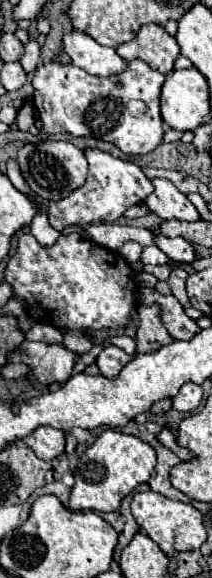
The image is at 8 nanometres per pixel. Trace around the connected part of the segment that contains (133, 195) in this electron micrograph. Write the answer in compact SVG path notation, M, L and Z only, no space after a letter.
M86 150L84 154L86 154L88 166L90 166L86 184L82 188L74 190L68 198L48 204L50 224L60 232L72 224L90 224L96 220L114 222L130 206L144 202L146 196L150 196L150 192L154 192L152 182L144 176L142 168L136 166L134 162L124 162L124 160L114 158L114 156L100 152L100 150Z

